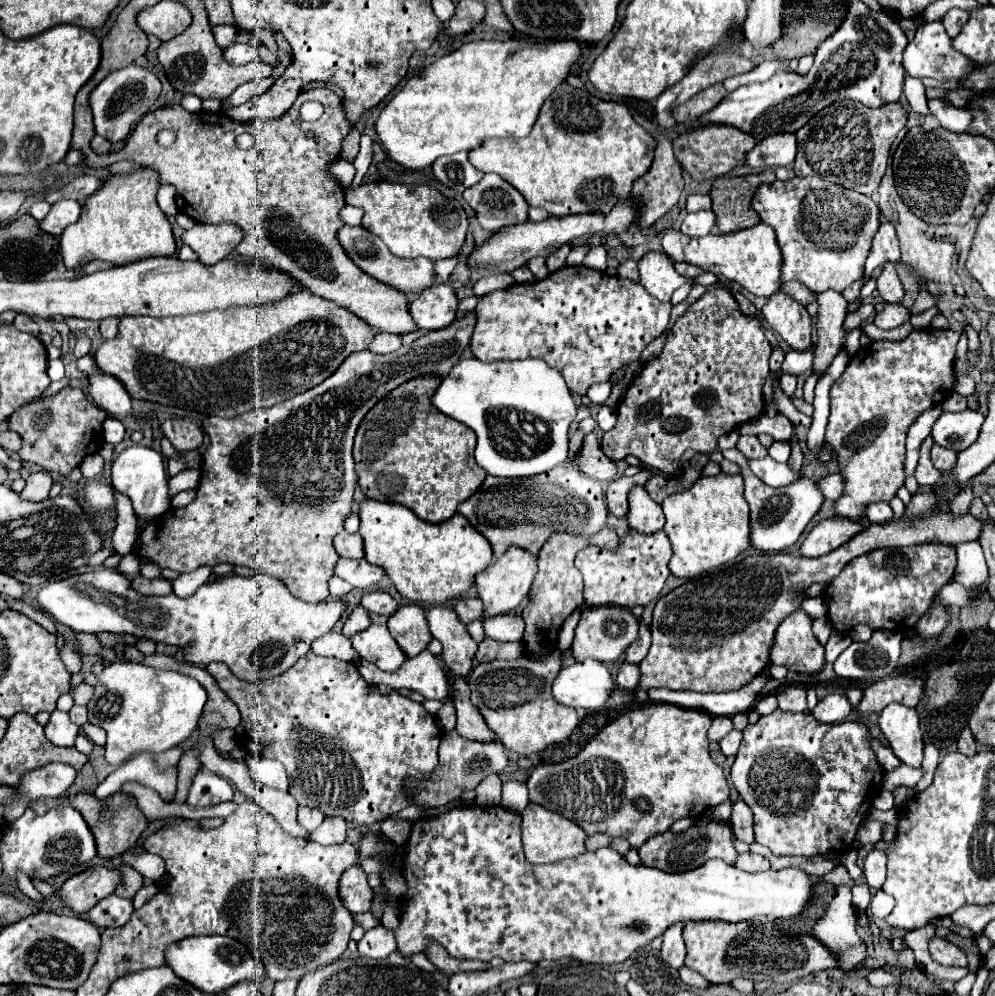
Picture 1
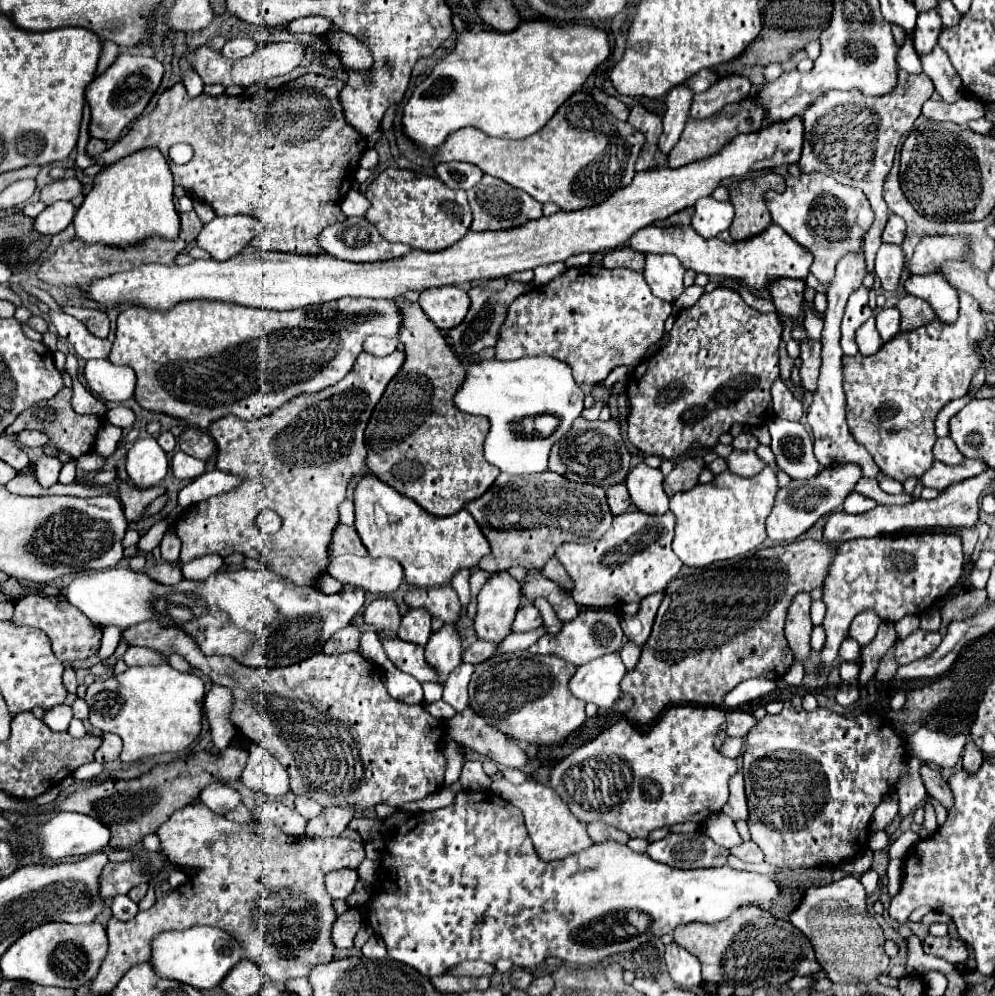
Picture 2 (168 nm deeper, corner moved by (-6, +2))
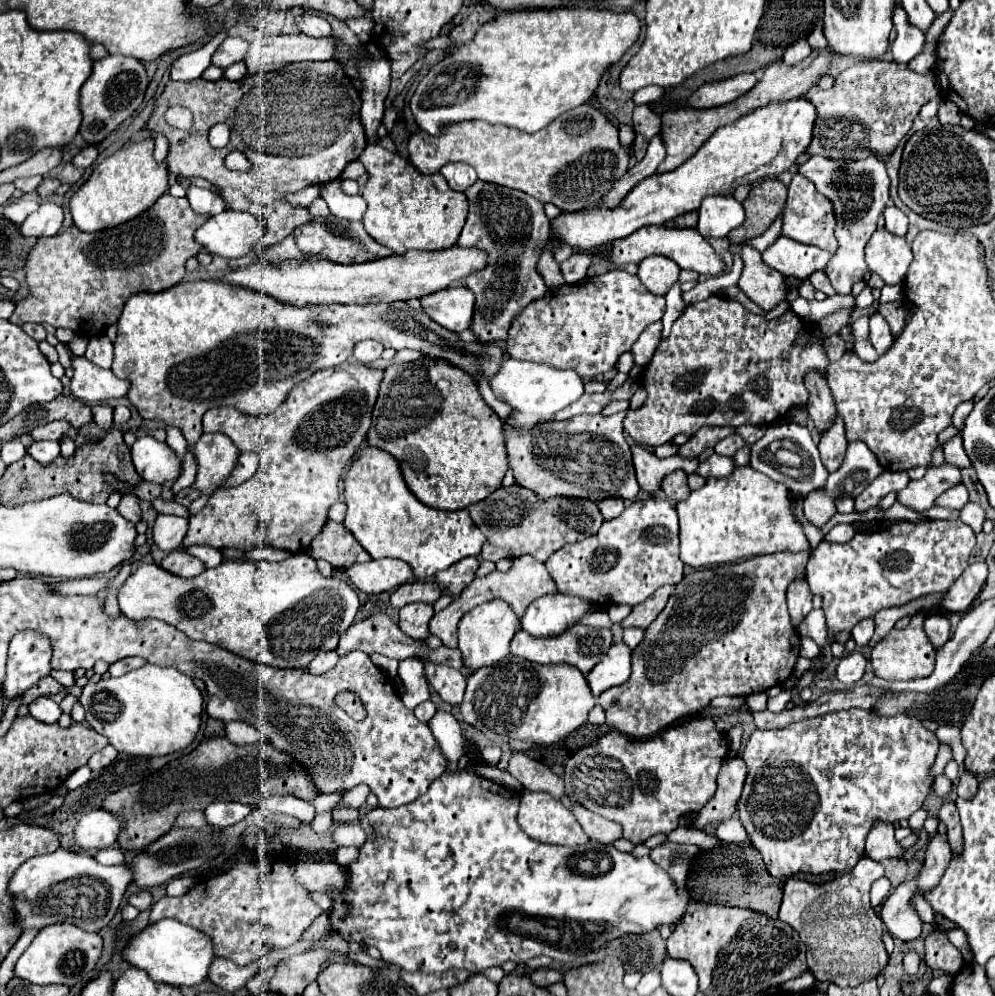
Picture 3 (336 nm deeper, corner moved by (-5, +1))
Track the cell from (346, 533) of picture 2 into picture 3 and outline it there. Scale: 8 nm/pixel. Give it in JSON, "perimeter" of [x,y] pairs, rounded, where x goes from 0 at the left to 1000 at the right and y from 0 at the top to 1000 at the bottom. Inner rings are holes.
{"perimeter":[[[338,523],[326,527],[324,535],[312,545],[310,555],[316,561],[330,563],[338,571],[346,571],[354,565],[366,565],[374,561],[356,541],[356,537],[352,537],[352,533]]]}

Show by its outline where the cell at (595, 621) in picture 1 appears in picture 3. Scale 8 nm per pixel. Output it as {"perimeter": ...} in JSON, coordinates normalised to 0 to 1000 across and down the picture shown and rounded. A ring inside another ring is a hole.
{"perimeter":[[[577,628],[573,630],[573,634],[567,634],[561,640],[553,640],[553,642],[541,642],[531,638],[529,634],[521,634],[513,646],[513,656],[517,656],[519,660],[543,666],[543,668],[551,668],[551,666],[571,666],[577,668],[579,672],[583,672],[585,676],[591,676],[613,652],[615,648],[615,634],[611,630],[591,630],[591,628]]]}

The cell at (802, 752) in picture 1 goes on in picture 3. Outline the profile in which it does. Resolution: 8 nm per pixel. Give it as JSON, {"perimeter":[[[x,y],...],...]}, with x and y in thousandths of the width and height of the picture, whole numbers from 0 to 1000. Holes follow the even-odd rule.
{"perimeter":[[[852,712],[852,714],[840,714],[840,716],[830,716],[824,720],[816,720],[816,722],[806,722],[802,726],[794,726],[794,730],[788,732],[776,732],[776,734],[764,734],[760,732],[752,746],[750,752],[746,756],[746,762],[752,770],[752,778],[750,778],[750,786],[748,786],[748,794],[746,800],[742,804],[742,816],[744,816],[744,824],[756,844],[756,848],[766,856],[766,862],[772,870],[772,877],[776,881],[792,881],[798,877],[832,877],[832,874],[848,874],[848,872],[856,872],[866,860],[868,860],[868,840],[876,830],[876,824],[886,822],[886,824],[907,824],[913,822],[919,814],[923,814],[931,802],[931,798],[935,796],[937,790],[937,782],[933,780],[933,772],[937,770],[939,762],[943,756],[943,742],[939,736],[935,736],[933,732],[929,732],[925,728],[923,722],[913,720],[913,718],[903,718],[903,720],[886,720],[880,714],[868,714],[868,712]]]}

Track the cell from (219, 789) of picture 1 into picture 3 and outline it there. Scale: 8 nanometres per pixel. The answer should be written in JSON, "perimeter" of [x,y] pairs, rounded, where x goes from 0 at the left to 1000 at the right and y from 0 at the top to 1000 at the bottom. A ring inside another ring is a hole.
{"perimeter":[[[217,804],[205,812],[207,824],[219,832],[225,832],[229,828],[237,828],[249,816],[251,816],[251,808],[243,808],[237,804]]]}

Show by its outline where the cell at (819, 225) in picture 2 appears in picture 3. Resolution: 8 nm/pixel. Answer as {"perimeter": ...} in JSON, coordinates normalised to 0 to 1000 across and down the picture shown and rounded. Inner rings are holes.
{"perimeter":[[[798,176],[792,188],[792,202],[786,212],[786,236],[802,244],[820,246],[828,252],[838,254],[842,252],[842,242],[838,240],[838,228],[840,228],[840,220],[838,220],[838,206],[834,204],[834,200],[822,196],[818,184],[814,184],[810,178]]]}

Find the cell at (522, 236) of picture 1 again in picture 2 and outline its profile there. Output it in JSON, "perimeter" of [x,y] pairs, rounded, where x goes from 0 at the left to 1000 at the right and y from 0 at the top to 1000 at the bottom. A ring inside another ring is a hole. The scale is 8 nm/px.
{"perimeter":[[[797,116],[789,122],[777,122],[775,127],[765,129],[763,133],[753,133],[753,135],[743,135],[739,137],[733,145],[729,145],[721,155],[694,163],[694,167],[684,167],[684,169],[660,169],[660,171],[650,171],[650,173],[638,173],[638,179],[634,183],[634,187],[628,187],[626,191],[620,191],[618,195],[614,195],[614,199],[610,199],[608,203],[604,203],[602,207],[594,207],[590,211],[578,211],[578,213],[558,213],[552,219],[542,219],[542,221],[534,221],[518,231],[506,231],[506,233],[469,233],[459,245],[455,245],[453,249],[447,249],[443,253],[423,253],[423,251],[413,251],[411,255],[407,255],[405,259],[393,259],[393,261],[383,261],[383,263],[347,263],[341,261],[329,253],[325,255],[288,255],[288,253],[264,253],[258,251],[254,255],[238,255],[230,261],[218,263],[214,259],[210,261],[194,261],[188,267],[164,267],[164,265],[144,265],[138,267],[134,271],[128,273],[120,273],[114,275],[110,279],[102,279],[91,283],[89,291],[83,293],[81,297],[99,305],[122,305],[122,303],[134,303],[134,305],[142,305],[154,311],[168,311],[180,303],[186,301],[224,301],[224,303],[236,303],[242,307],[260,307],[260,309],[270,309],[270,311],[296,311],[296,309],[307,309],[307,307],[317,307],[317,305],[325,305],[325,303],[333,303],[333,301],[341,301],[347,297],[369,297],[369,299],[399,299],[409,291],[431,291],[431,289],[439,289],[439,287],[451,287],[451,285],[465,285],[465,283],[475,283],[475,281],[491,281],[491,279],[504,279],[504,277],[512,277],[516,273],[524,273],[524,271],[536,271],[544,265],[554,265],[554,263],[566,263],[572,257],[584,255],[584,253],[610,253],[616,251],[620,247],[626,247],[636,233],[660,223],[660,221],[668,221],[674,215],[688,211],[692,207],[696,207],[703,199],[707,197],[715,197],[717,191],[731,179],[745,179],[755,171],[769,171],[769,169],[781,169],[781,167],[793,167],[803,163],[805,157],[805,147],[807,147],[807,118],[805,116]]]}

